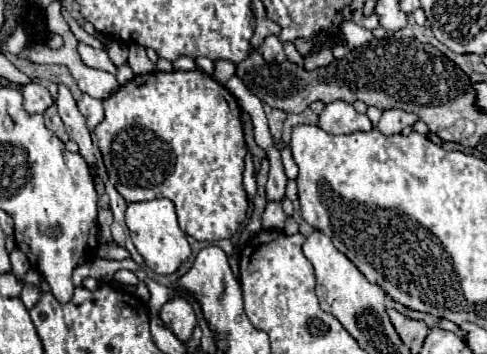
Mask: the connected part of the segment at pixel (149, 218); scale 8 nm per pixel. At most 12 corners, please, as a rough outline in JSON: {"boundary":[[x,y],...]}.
{"boundary":[[170,199],[130,203],[126,225],[146,265],[174,273],[190,257]]}

